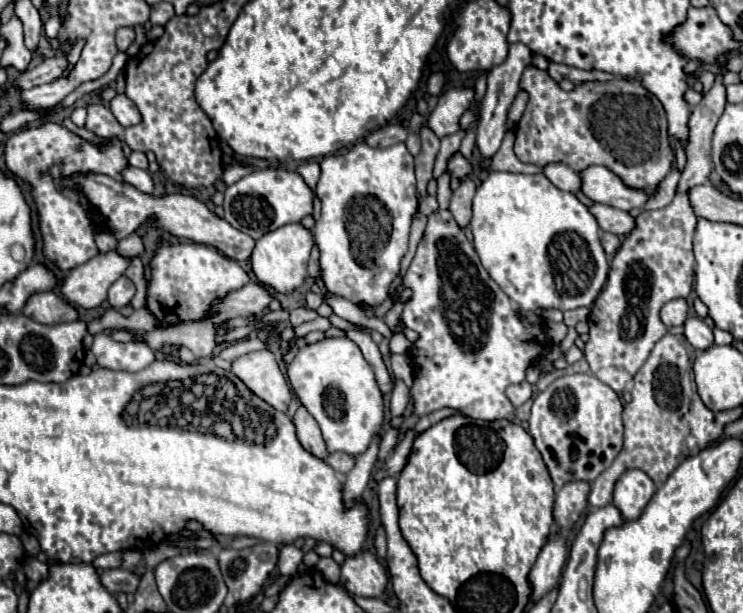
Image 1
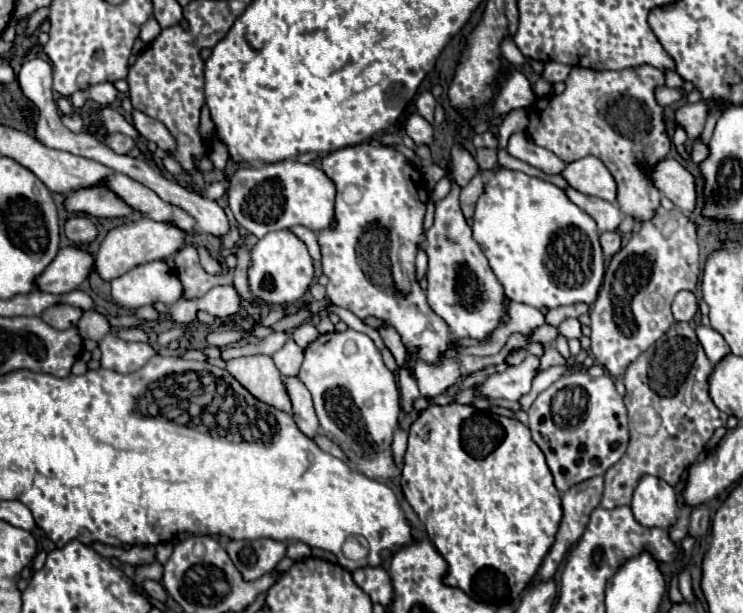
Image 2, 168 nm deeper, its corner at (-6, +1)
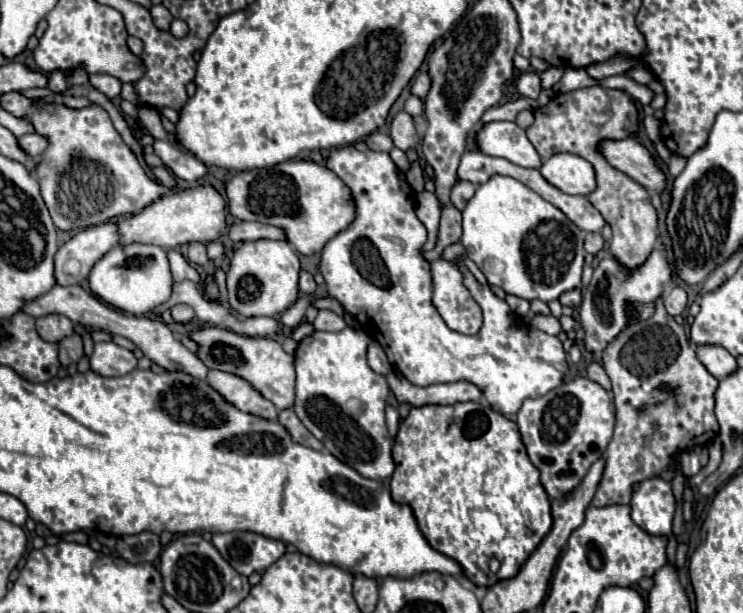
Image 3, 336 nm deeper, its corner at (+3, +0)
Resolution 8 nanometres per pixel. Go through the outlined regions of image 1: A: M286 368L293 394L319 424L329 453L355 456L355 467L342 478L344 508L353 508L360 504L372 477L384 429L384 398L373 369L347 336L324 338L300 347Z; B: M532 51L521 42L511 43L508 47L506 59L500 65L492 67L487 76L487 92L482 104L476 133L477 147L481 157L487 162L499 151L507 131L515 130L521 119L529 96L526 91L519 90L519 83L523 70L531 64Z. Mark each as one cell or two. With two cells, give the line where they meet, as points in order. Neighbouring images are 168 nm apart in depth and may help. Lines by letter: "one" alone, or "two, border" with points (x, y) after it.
A: two, border (380, 433), (378, 432), (371, 439), (365, 450), (355, 456)
B: two, border (520, 91), (512, 100), (507, 110), (507, 117), (504, 123), (506, 131)

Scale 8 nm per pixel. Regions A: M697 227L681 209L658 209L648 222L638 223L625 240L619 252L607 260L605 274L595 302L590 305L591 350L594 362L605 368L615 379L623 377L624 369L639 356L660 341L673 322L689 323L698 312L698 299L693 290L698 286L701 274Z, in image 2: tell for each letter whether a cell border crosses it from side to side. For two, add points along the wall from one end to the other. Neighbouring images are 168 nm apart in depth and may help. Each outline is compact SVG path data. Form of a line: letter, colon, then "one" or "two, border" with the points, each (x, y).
A: two, border (692, 291), (682, 289), (673, 298), (671, 313), (675, 321)

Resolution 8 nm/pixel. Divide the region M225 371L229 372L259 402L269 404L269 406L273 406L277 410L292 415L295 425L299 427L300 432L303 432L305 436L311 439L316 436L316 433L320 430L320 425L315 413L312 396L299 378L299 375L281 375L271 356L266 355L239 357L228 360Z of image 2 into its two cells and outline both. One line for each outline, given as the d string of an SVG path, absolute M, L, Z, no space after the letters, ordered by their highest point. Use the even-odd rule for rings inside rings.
M256 355L228 360L225 371L259 402L292 415L291 399L271 356Z
M282 375L284 388L287 389L292 405L292 418L295 425L299 427L308 438L314 438L320 430L318 418L312 396L303 381L295 375Z

